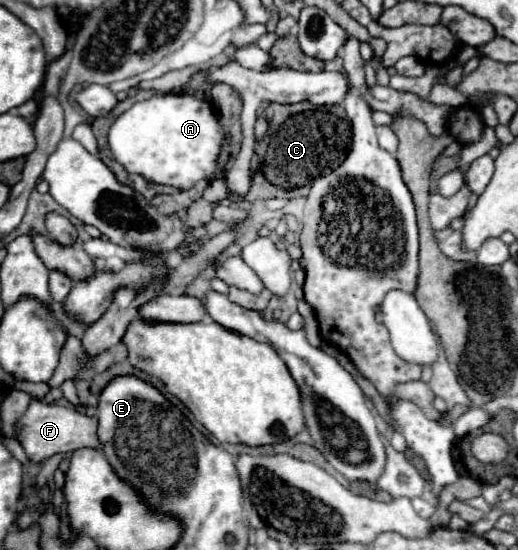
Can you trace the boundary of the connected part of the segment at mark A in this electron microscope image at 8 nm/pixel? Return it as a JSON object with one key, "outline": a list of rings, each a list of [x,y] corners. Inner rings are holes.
{"outline":[[[165,94],[137,102],[109,128],[111,152],[127,172],[181,190],[189,190],[213,174],[221,142],[221,126],[213,106],[189,94]]]}

